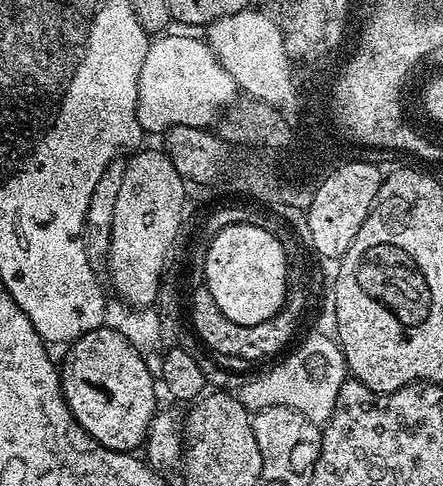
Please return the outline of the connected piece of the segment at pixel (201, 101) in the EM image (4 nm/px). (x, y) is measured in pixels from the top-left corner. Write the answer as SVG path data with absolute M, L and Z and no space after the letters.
M160 35L155 38L148 46L148 54L146 59L142 63L140 68L140 82L138 83L138 99L136 100L136 118L140 121L141 130L148 131L148 129L153 129L158 135L163 134L165 131L172 128L174 125L189 125L192 128L208 127L212 124L211 121L215 119L216 116L221 116L222 110L225 107L231 106L233 102L237 100L238 88L235 83L235 79L227 73L226 70L219 63L219 59L212 53L208 48L207 44L199 37L164 37L168 35Z

